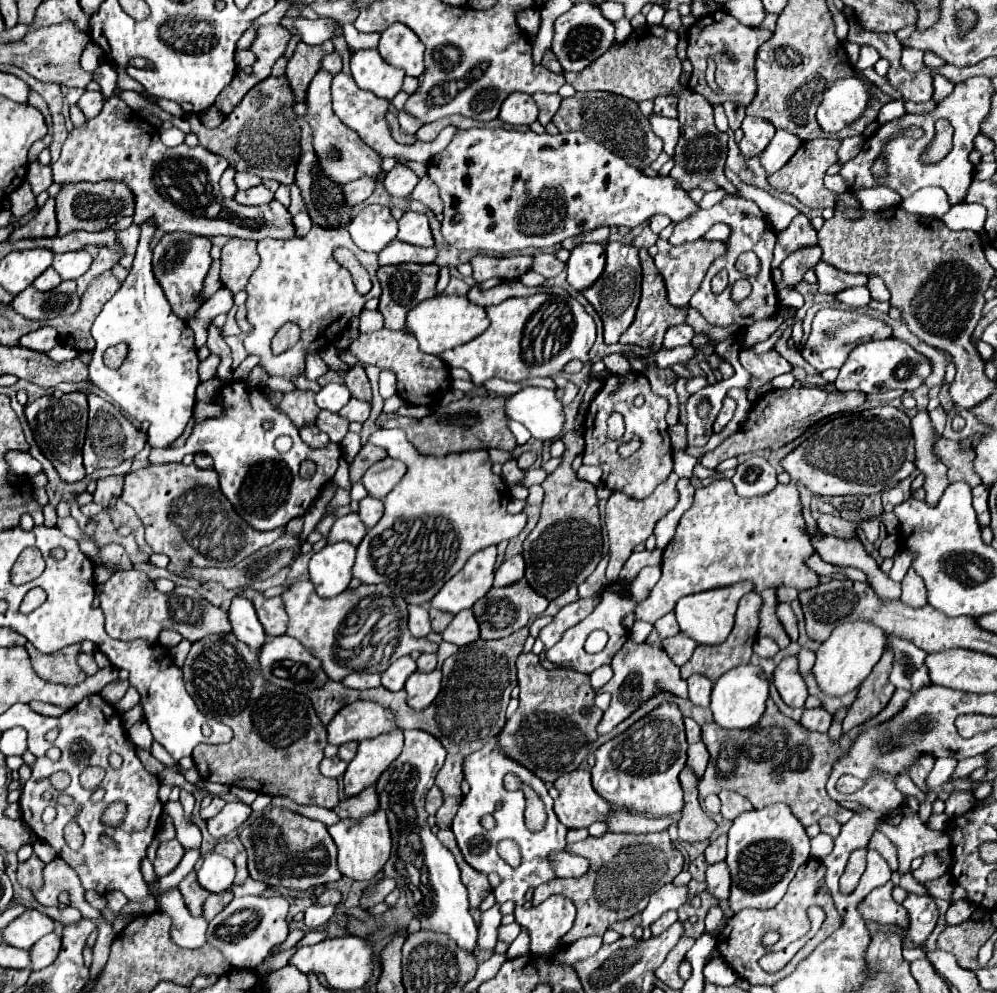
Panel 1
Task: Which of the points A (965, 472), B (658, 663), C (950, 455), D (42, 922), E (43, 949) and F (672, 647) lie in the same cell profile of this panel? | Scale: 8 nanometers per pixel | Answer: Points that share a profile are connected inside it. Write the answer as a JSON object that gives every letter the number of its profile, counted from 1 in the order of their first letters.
{"A":1,"B":2,"C":1,"D":3,"E":4,"F":5}

